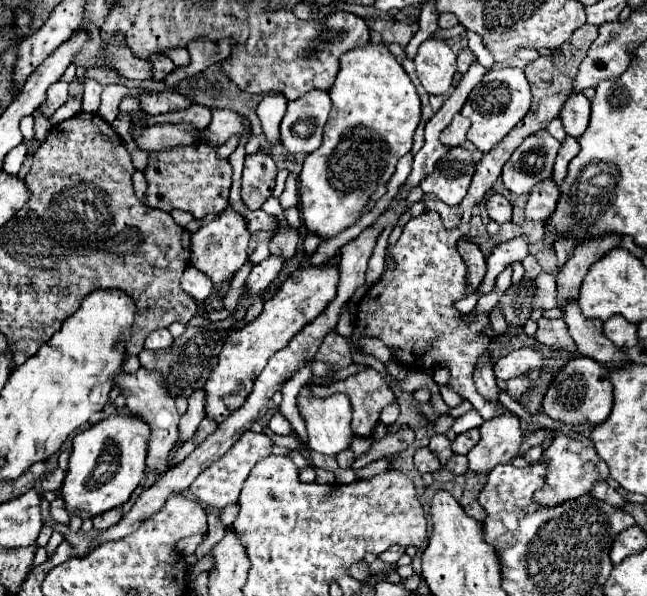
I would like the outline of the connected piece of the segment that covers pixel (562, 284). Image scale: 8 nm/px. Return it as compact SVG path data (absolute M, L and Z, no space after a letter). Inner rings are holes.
M599 237L591 241L585 241L575 247L569 261L563 265L563 269L557 275L557 309L563 309L565 299L577 299L579 287L591 267L597 259L601 259L609 249L617 247L621 243L621 237Z

